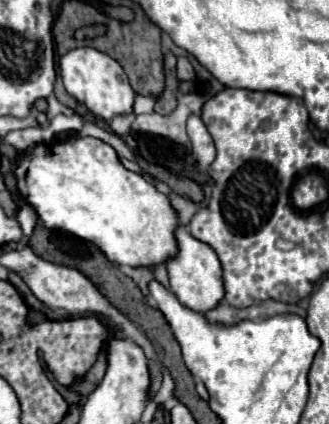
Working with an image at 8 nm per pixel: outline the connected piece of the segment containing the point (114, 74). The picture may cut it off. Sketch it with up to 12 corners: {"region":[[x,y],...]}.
{"region":[[91,47],[61,57],[67,93],[109,123],[133,113],[123,67]]}

